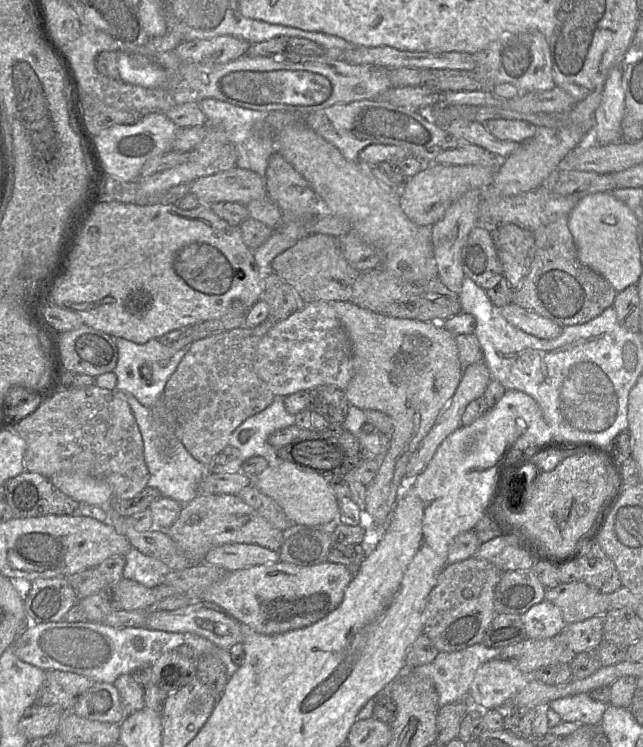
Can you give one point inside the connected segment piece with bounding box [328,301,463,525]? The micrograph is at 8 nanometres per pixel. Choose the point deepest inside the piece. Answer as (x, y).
(408, 369)

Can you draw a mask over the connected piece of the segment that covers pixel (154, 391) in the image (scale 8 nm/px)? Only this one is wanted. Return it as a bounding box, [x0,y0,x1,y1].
[113,329,189,408]

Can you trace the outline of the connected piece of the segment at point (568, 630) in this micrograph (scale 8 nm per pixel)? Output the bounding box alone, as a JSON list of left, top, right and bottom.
[560,616,603,654]

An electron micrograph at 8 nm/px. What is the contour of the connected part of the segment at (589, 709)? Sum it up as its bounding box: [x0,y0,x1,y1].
[547,693,608,727]

